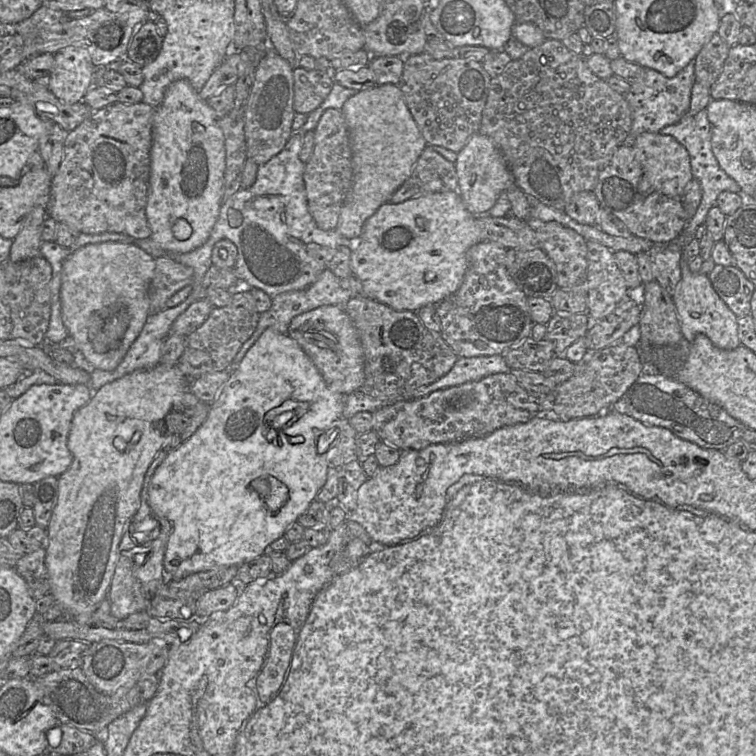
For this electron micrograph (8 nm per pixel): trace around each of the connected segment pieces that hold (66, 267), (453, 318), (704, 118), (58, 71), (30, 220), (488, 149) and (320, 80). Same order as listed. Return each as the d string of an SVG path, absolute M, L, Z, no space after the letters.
M121 242L87 244L63 262L60 287L62 320L91 369L116 369L139 336L150 314L149 290L155 266L155 258L143 249Z
M481 241L470 247L461 286L436 305L441 336L458 357L501 355L530 337L534 323L527 296L508 272L507 251L493 241Z
M703 109L696 114L685 114L679 122L662 128L660 133L674 137L687 149L690 156L693 177L700 182L702 188L702 200L697 212L689 220L679 237L674 240L674 242L680 244L683 250L684 246L695 238L697 228L705 223L709 210L717 205L719 194L723 191L741 193L741 187L720 167L713 153L712 130L706 109Z
M70 46L55 53L54 59L50 91L66 104L83 102L86 92L93 86L96 71L89 52Z
M40 205L35 206L27 216L19 234L13 239L9 260L23 261L41 256L42 225L46 219L46 210Z
M480 132L473 134L457 155L454 164L458 176L458 190L465 206L473 215L489 214L488 211L495 205L499 195L515 184L504 157L494 142Z
M294 68L294 111L308 115L327 98L334 84L334 77L317 68Z

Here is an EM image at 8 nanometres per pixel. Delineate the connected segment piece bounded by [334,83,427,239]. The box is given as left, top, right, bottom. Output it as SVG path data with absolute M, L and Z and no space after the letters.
M386 83L360 90L342 108L352 149L353 179L334 231L348 239L362 238L365 222L410 177L427 142L399 85Z

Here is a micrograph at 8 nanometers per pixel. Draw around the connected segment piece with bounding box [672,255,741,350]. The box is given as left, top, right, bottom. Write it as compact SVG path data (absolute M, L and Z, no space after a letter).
M681 255L681 280L676 286L673 302L681 324L684 339L692 342L697 335L706 335L723 350L733 350L741 345L738 333L738 317L717 294L708 275L692 272Z

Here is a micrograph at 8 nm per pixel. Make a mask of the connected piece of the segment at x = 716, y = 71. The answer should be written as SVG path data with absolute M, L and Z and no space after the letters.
M714 34L694 59L696 81L710 88L722 72L729 49L721 36Z

